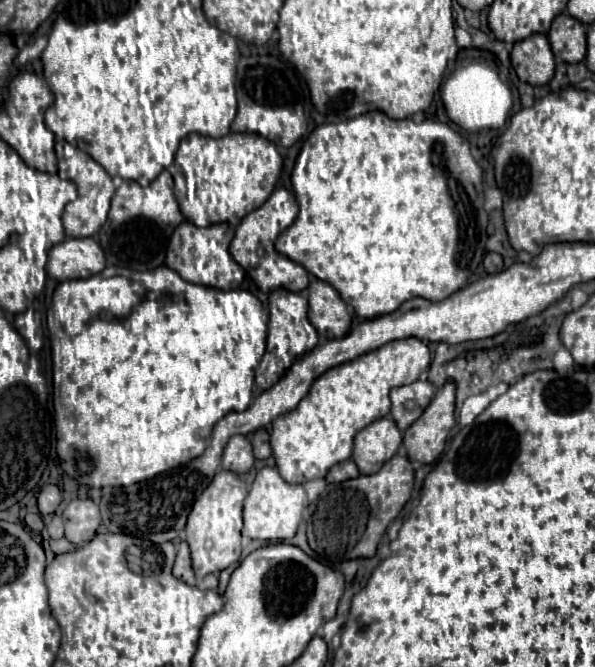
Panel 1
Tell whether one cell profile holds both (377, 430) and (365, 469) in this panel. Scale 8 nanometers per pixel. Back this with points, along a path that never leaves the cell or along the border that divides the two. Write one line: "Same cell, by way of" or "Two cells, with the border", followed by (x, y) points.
Same cell, by way of (371, 433), (371, 447), (364, 452)

